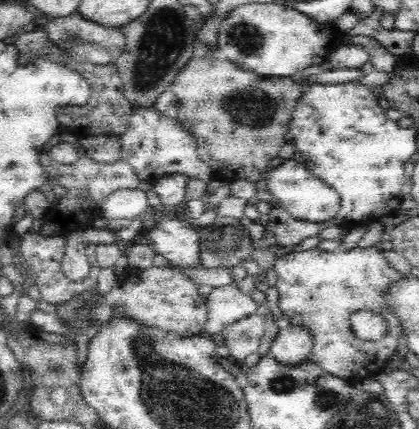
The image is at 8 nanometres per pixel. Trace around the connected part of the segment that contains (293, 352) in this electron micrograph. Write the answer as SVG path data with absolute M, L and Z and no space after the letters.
M291 324L285 329L280 329L269 352L284 364L297 364L307 359L313 344L312 332L308 327Z

